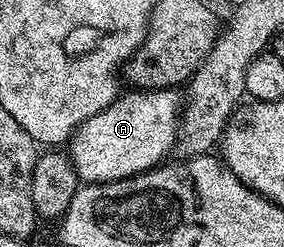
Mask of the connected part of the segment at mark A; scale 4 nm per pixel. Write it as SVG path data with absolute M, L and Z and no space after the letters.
M177 89L173 90L135 90L130 94L123 93L108 108L96 112L84 124L80 124L74 130L74 135L68 143L70 163L76 168L79 179L83 183L111 182L121 178L131 178L133 174L142 174L146 170L152 170L163 161L167 153L173 151L174 143L180 133L180 115L184 105L184 98Z

